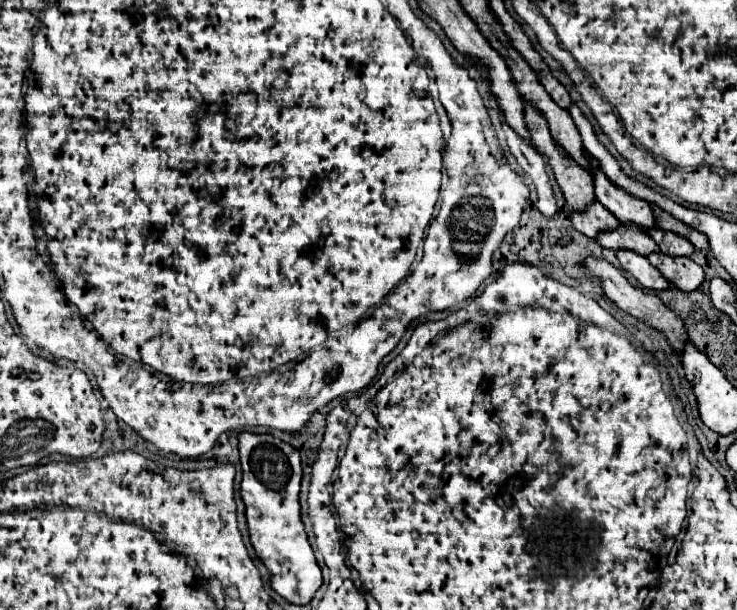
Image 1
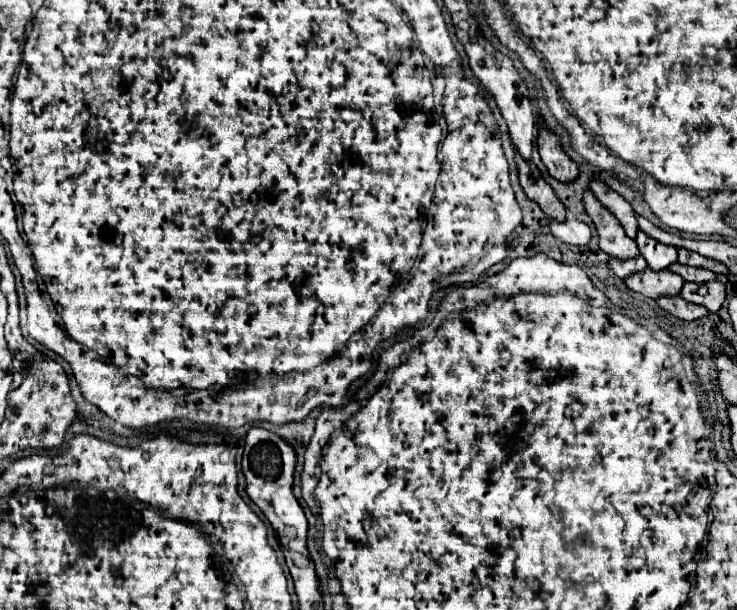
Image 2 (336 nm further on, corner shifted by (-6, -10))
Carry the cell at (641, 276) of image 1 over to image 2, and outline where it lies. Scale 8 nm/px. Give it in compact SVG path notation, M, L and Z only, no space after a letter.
M679 295L677 297L663 297L657 303L659 303L661 309L669 311L671 315L675 315L675 317L679 317L683 321L695 321L695 319L701 319L701 317L705 317L709 313L705 307L699 307L695 303L687 303Z

